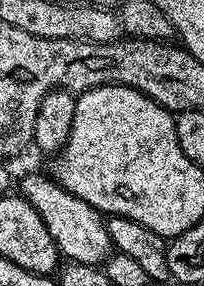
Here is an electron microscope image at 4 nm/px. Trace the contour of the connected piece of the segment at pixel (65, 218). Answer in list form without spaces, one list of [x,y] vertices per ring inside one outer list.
[[[33,172],[30,176],[23,177],[19,188],[20,195],[24,196],[27,202],[31,202],[31,206],[35,206],[66,261],[104,265],[114,251],[111,234],[107,234],[106,217],[87,202],[83,202],[83,198],[75,198],[75,194],[60,188],[56,180],[45,176]]]

